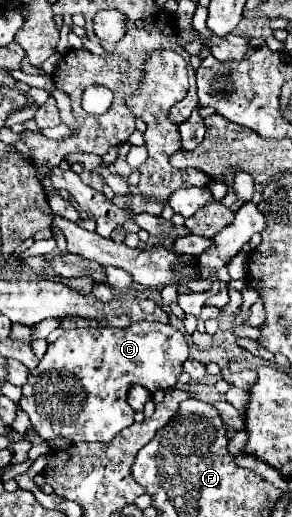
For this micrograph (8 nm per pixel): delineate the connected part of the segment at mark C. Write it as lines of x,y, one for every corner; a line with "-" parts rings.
137,321
125,329
117,327
77,327
61,335
49,345
45,357
39,361
37,369
29,373
29,383
23,387
23,397
19,405
31,419
33,431
49,441
53,437
67,437
69,441
99,441
109,443
115,435
133,423
133,409
127,403
127,391
131,383
141,383
149,391
167,389
177,383
183,371
183,361
189,355
187,339
171,325

